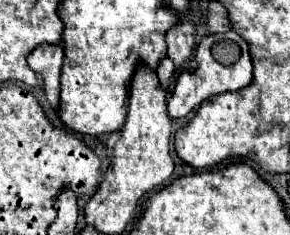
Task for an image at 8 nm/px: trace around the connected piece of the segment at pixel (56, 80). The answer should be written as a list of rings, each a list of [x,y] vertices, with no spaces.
[[[42,45],[28,55],[28,65],[44,79],[44,93],[52,107],[58,107],[62,59],[64,59],[62,45]]]

